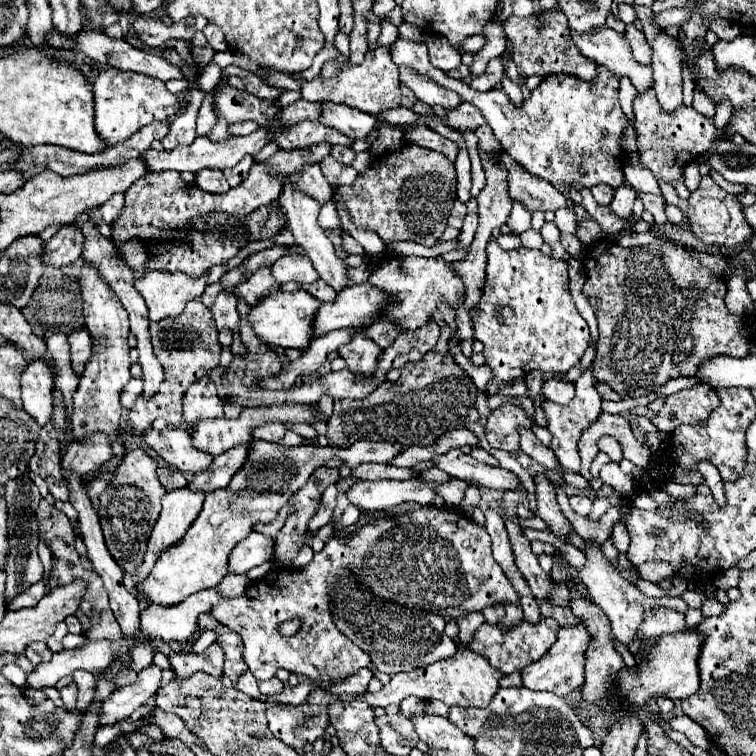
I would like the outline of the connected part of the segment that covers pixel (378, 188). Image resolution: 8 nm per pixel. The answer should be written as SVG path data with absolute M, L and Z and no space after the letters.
M408 143L398 151L386 153L380 159L376 159L372 167L360 173L360 177L352 185L340 187L340 199L346 203L354 223L370 231L376 231L386 245L394 241L414 241L432 247L442 237L448 225L446 219L456 201L456 169L442 153Z

